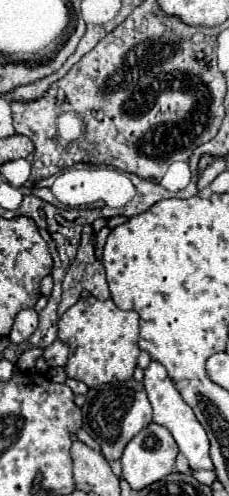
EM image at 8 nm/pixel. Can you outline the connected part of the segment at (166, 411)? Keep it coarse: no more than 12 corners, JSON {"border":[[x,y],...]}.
{"border":[[162,364],[144,370],[154,422],[190,470],[210,470],[206,430]]}

